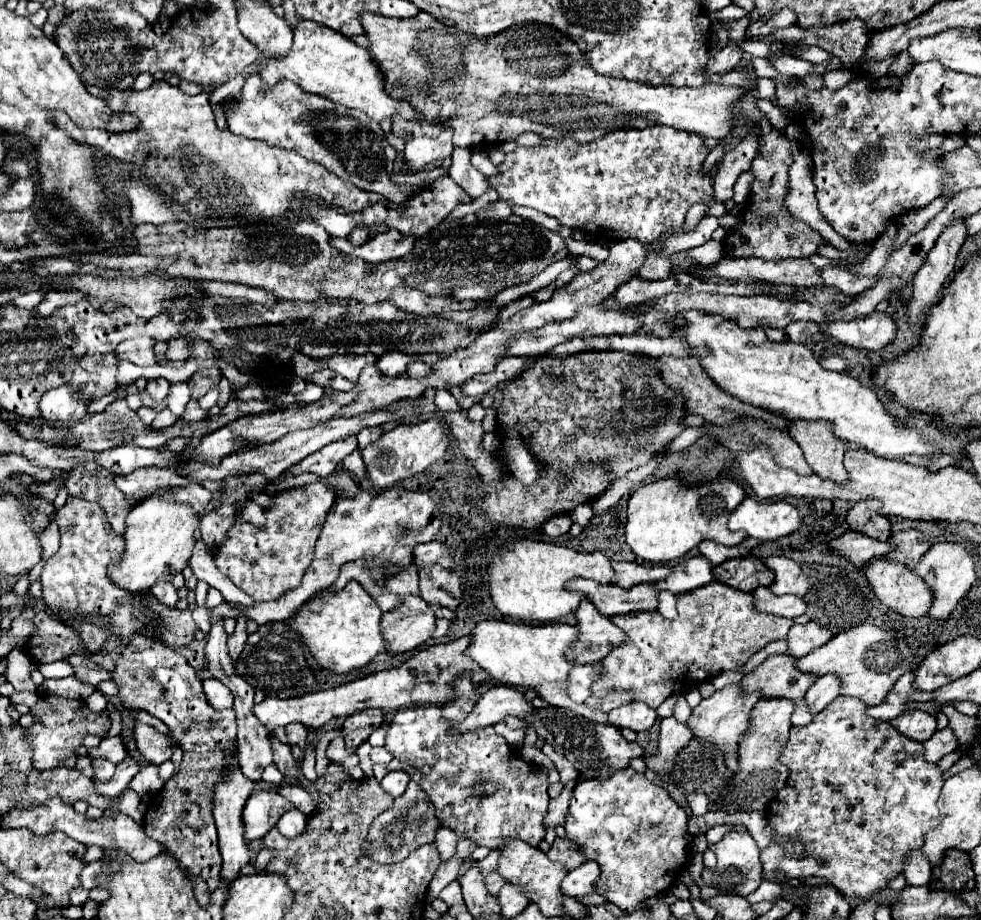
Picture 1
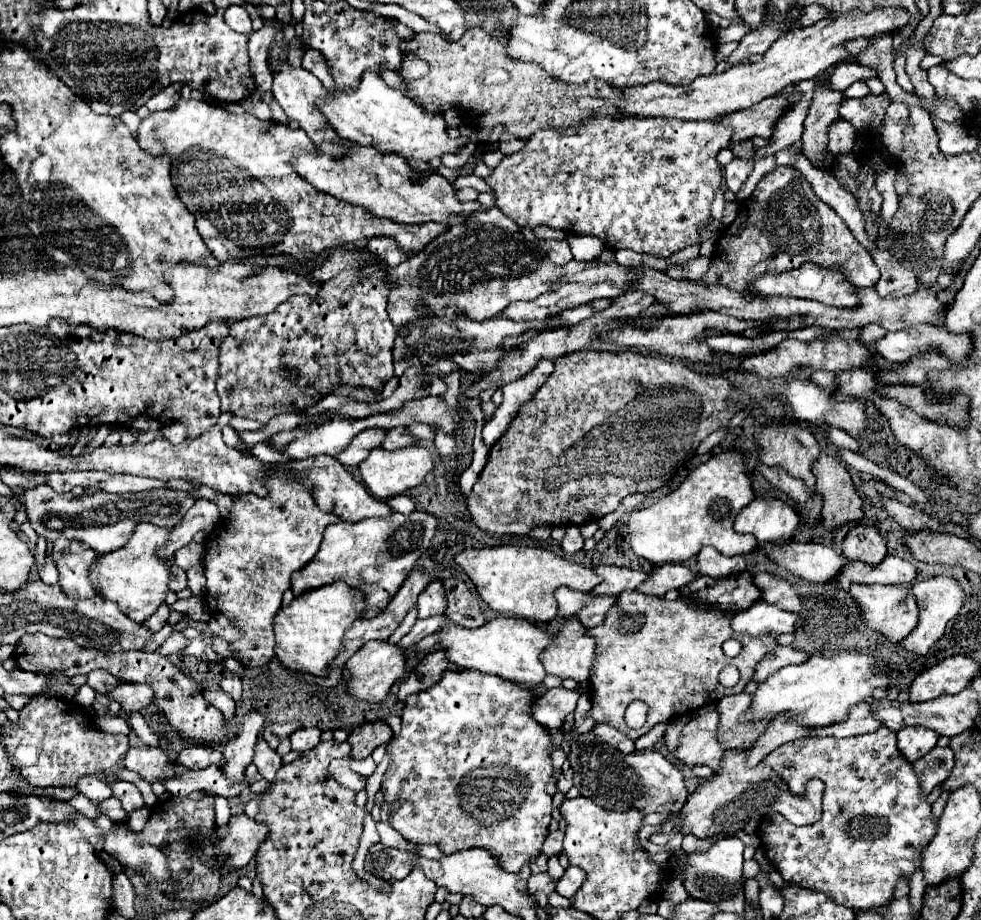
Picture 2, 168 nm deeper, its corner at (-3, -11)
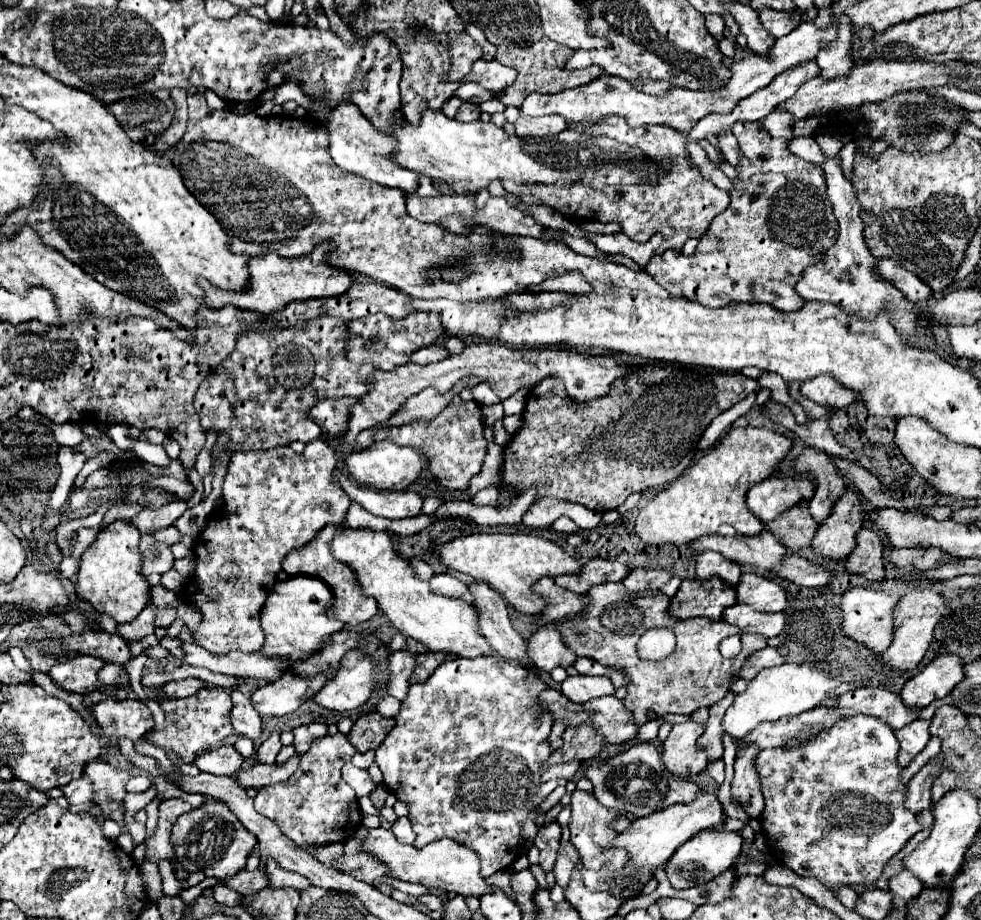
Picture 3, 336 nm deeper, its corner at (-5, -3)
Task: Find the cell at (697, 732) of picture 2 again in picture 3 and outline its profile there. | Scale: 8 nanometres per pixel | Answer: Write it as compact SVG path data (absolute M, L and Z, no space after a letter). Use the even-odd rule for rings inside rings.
M687 720L675 724L667 740L663 742L663 764L675 776L695 776L705 770L707 754L697 748L697 738L703 734L705 726Z

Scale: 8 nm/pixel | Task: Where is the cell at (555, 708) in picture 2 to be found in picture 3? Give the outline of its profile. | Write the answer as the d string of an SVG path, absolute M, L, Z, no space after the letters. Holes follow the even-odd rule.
M573 676L561 686L561 692L575 704L585 704L593 698L615 694L615 686L605 676Z

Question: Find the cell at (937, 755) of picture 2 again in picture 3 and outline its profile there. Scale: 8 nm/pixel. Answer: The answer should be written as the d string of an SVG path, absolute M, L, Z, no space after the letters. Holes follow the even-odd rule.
M935 756L933 760L929 760L907 784L907 794L905 794L905 806L909 812L913 814L921 814L923 810L931 808L931 782L933 778L939 774L939 766L941 766L939 756Z

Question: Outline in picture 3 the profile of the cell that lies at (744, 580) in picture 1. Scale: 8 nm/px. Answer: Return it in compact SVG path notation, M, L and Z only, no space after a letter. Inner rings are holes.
M719 578L705 582L683 580L677 594L671 598L669 614L679 620L693 616L719 620L729 606L735 606L735 588L729 588Z

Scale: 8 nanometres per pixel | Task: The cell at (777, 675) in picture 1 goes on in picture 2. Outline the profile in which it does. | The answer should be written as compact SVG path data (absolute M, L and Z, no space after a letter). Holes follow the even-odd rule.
M747 692L725 696L723 700L717 702L717 712L721 714L719 738L727 750L745 748L751 742L755 742L763 730L767 730L767 724L771 722L771 718L741 722L741 714L749 710L751 702L753 702L753 694L747 694Z

